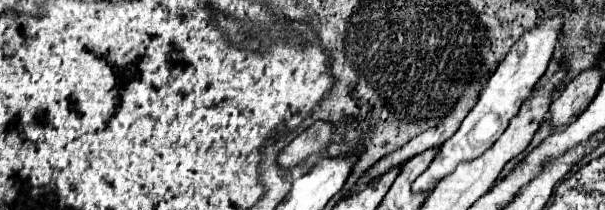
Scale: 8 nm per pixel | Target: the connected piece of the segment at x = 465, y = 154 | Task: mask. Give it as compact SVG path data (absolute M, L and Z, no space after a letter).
M560 16L548 18L538 28L526 32L516 42L516 46L512 46L512 50L506 54L504 62L488 78L486 86L480 92L478 102L468 112L468 116L462 120L462 126L458 128L458 132L440 146L438 156L432 160L428 170L420 178L416 178L416 182L412 184L412 192L416 192L416 194L432 192L432 186L436 186L436 182L446 178L448 174L452 174L452 170L456 170L456 166L460 162L468 162L468 160L482 156L500 138L500 134L504 134L504 130L508 128L508 122L520 112L520 106L526 102L526 98L538 84L538 80L544 76L546 66L556 48L556 38L558 38L560 26L562 26Z

